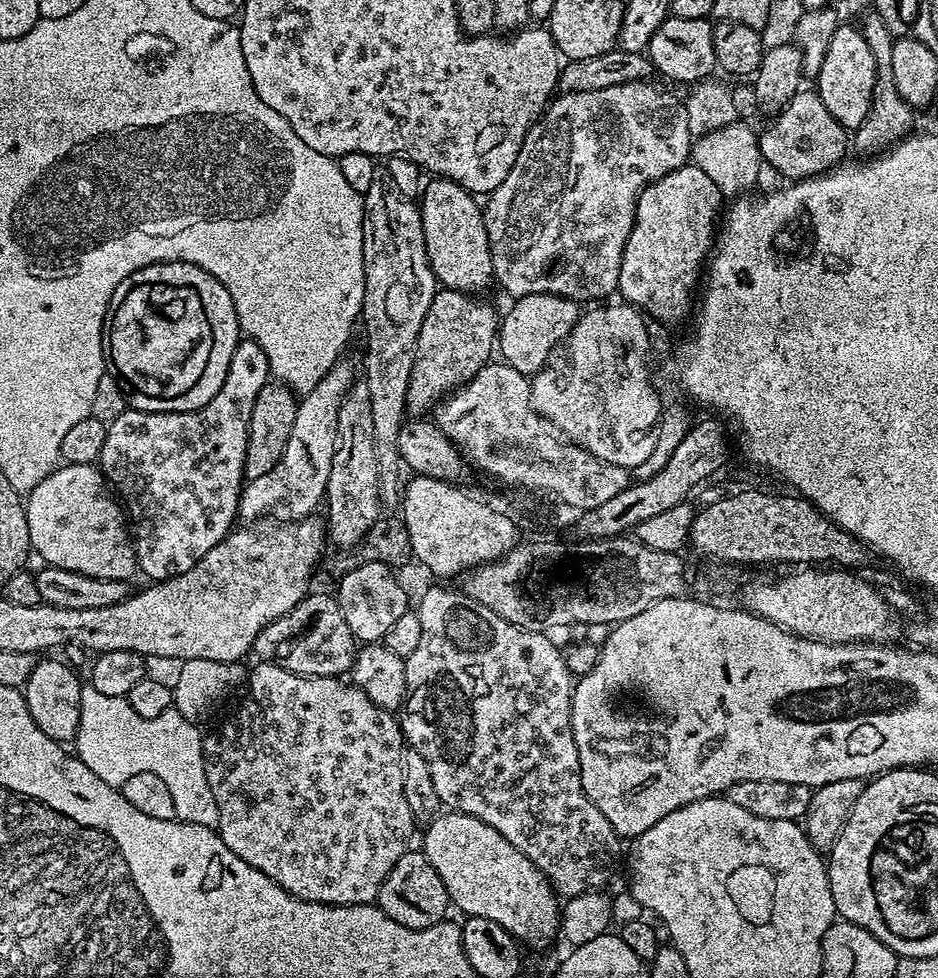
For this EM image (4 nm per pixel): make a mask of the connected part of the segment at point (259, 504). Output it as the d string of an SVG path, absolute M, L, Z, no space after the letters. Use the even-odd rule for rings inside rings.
M347 358L337 360L336 364L314 386L314 390L303 393L296 405L294 430L286 438L286 446L270 474L262 478L247 481L240 489L239 519L244 522L256 522L259 516L272 512L275 508L284 507L292 518L308 518L316 507L321 507L328 491L330 466L334 462L336 449L336 431L338 430L338 410L342 398L350 391L357 379L356 372ZM244 519L244 520L243 520Z

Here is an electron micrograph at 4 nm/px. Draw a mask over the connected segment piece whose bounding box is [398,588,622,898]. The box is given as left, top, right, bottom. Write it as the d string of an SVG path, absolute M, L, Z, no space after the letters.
M450 588L426 589L420 596L420 605L415 605L414 610L418 614L418 622L422 622L422 639L418 642L418 650L414 650L414 654L407 656L404 661L408 693L398 719L407 747L426 758L426 766L430 766L434 790L438 790L441 805L445 809L478 818L486 822L486 826L494 826L494 830L498 830L498 834L502 834L502 838L506 838L510 846L514 846L522 854L526 854L530 862L534 862L534 866L546 877L557 897L567 898L603 889L616 859L620 856L622 838L616 833L614 826L606 822L606 814L602 814L602 810L598 810L598 806L594 806L594 802L590 802L584 792L578 762L578 746L572 733L574 675L572 676L571 670L568 669L563 654L556 649L555 642L548 637L551 635L540 630L527 632L525 628L514 626L506 622L506 618L494 614L494 610L474 602L464 595L463 591L454 592Z

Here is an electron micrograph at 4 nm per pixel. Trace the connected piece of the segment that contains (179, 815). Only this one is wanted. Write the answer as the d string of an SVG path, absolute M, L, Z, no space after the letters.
M84 686L74 752L107 784L119 786L126 782L126 778L134 778L134 774L143 772L158 774L174 797L176 819L186 824L219 829L218 802L214 802L210 782L206 782L202 732L195 726L175 707L167 708L158 714L158 718L142 718L134 714L127 698L109 698L90 686Z

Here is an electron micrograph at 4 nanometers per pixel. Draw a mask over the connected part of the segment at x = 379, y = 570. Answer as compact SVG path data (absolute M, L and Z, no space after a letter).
M360 562L340 580L340 589L334 592L340 604L342 618L346 618L346 626L350 626L350 634L360 642L383 641L386 630L401 614L410 611L408 596L395 576L393 569L382 562Z

